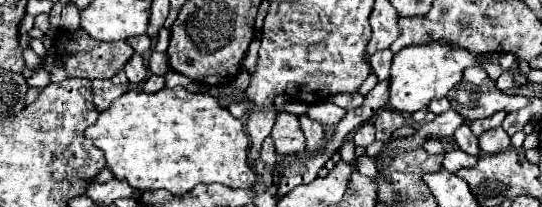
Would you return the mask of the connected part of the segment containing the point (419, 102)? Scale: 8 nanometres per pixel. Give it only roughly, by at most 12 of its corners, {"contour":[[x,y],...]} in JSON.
{"contour":[[446,43],[394,55],[388,109],[414,113],[442,99],[476,61]]}

